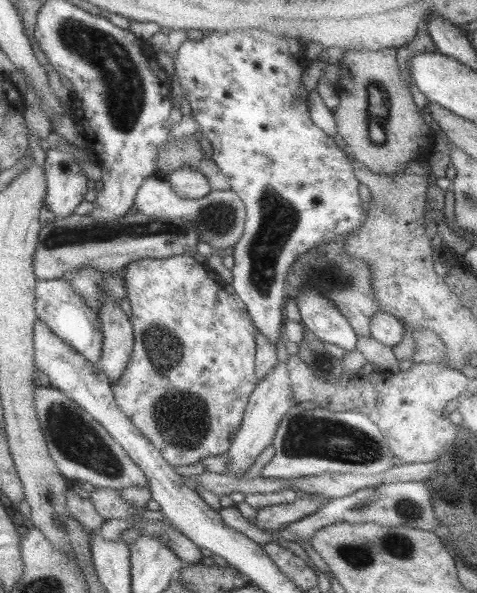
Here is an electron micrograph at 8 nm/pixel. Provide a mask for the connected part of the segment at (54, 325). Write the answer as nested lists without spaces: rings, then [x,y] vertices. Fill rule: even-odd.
[[[63,278],[52,280],[38,280],[35,288],[36,314],[42,319],[50,330],[58,335],[67,345],[77,350],[85,359],[92,364],[98,365],[102,349],[104,332],[98,311],[90,308],[76,294],[71,283]]]

